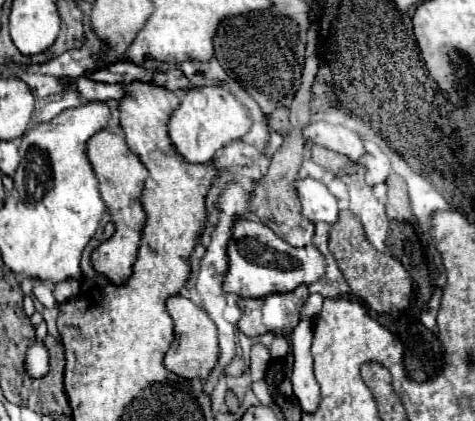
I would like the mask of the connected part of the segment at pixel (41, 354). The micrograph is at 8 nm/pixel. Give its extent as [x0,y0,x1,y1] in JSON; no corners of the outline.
[25,322,49,378]

